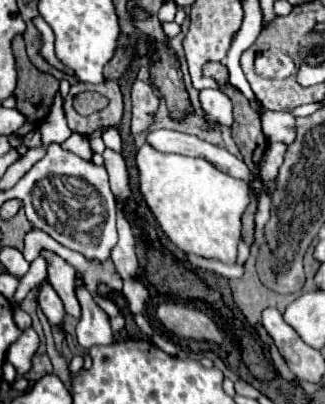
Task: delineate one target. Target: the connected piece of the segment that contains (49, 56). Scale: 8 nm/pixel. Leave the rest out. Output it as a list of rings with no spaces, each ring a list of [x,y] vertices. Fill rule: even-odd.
[[[51,30],[47,32],[47,44],[45,44],[45,46],[41,46],[39,54],[41,54],[41,56],[43,56],[43,60],[45,60],[47,64],[51,64],[53,68],[57,68],[57,70],[61,70],[61,72],[65,72],[65,74],[69,74],[69,76],[75,76],[71,68],[67,68],[65,64],[61,64],[61,62],[57,60],[55,50],[53,50],[53,32],[51,32]]]

